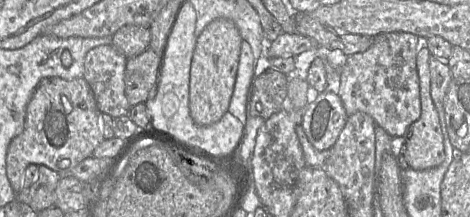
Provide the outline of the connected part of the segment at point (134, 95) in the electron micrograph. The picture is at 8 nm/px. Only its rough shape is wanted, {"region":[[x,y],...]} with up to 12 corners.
{"region":[[148,47],[128,58],[125,95],[145,103],[158,79],[162,55]]}

